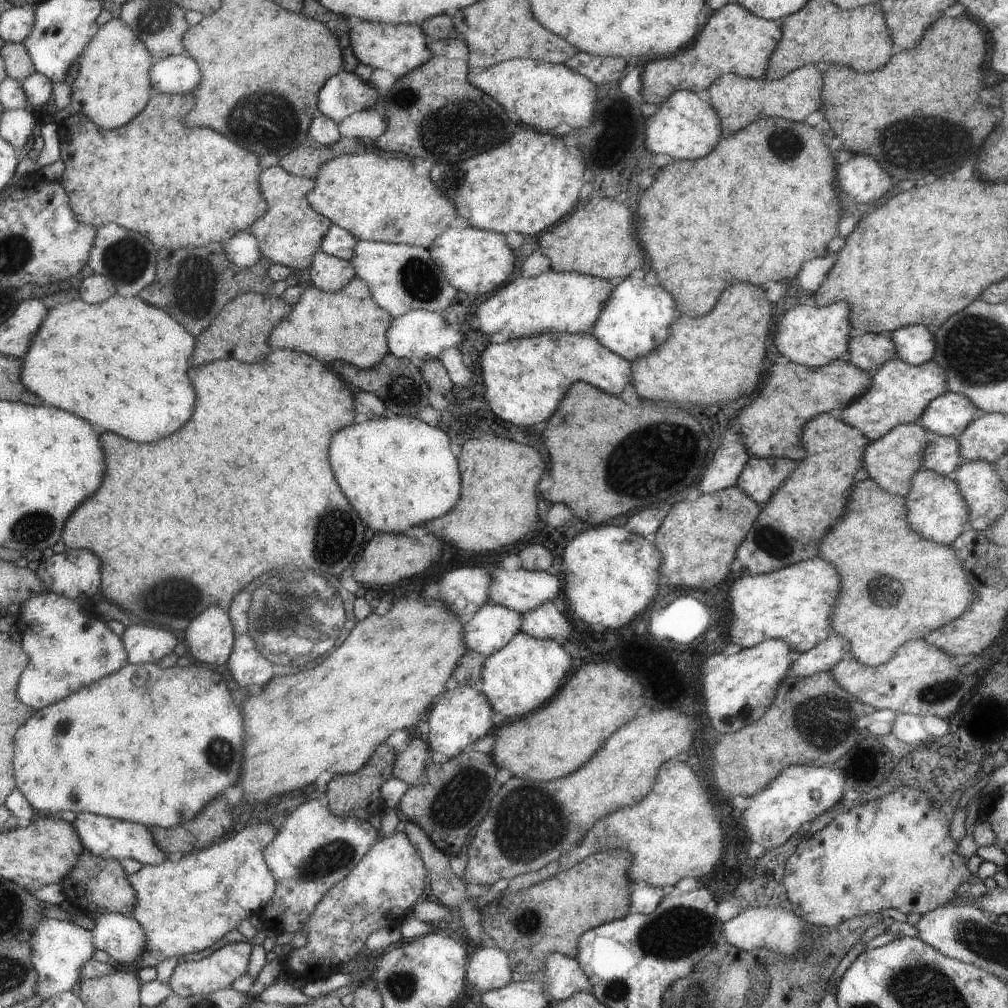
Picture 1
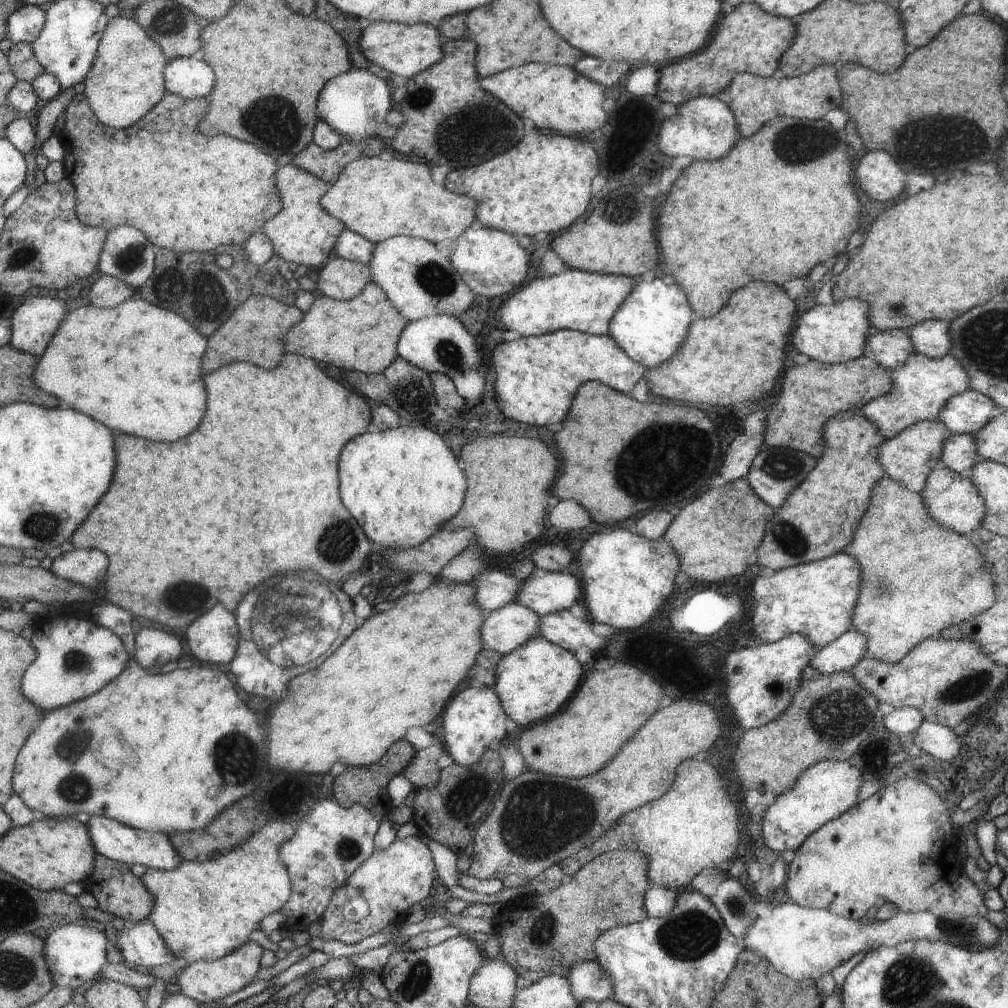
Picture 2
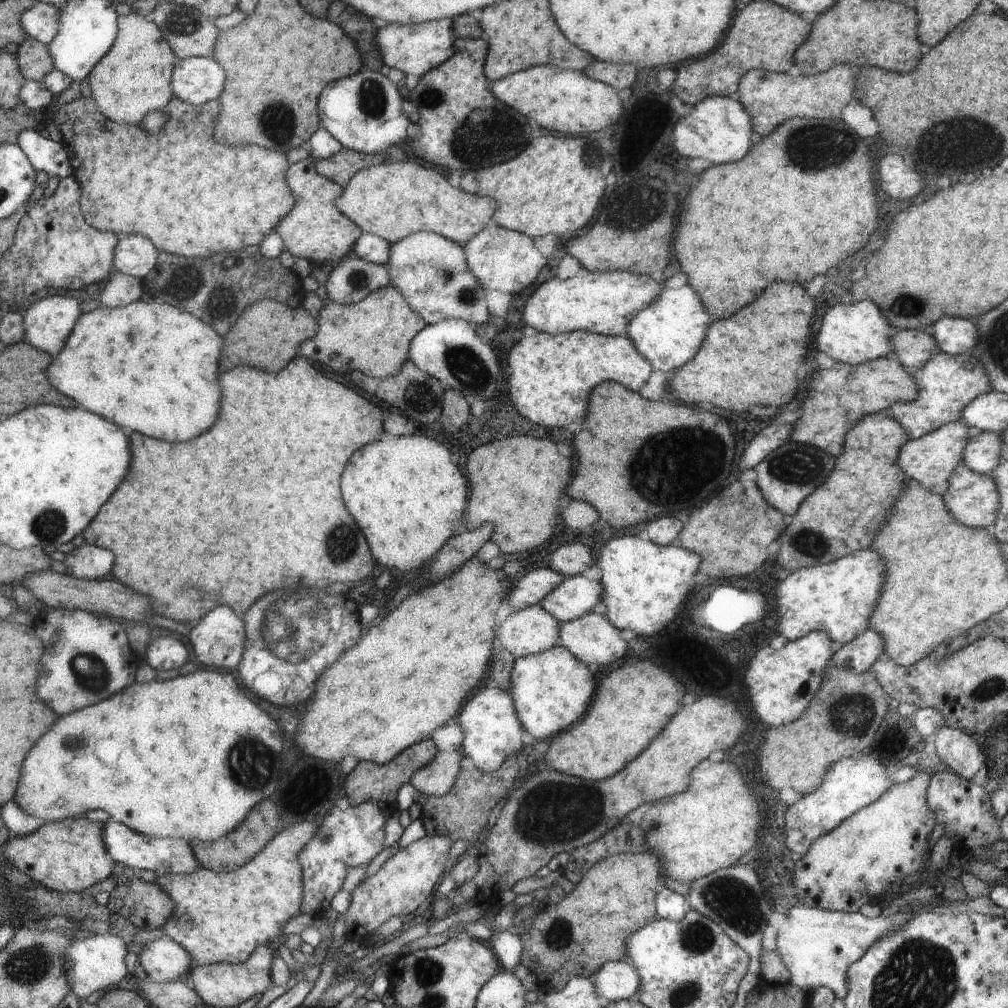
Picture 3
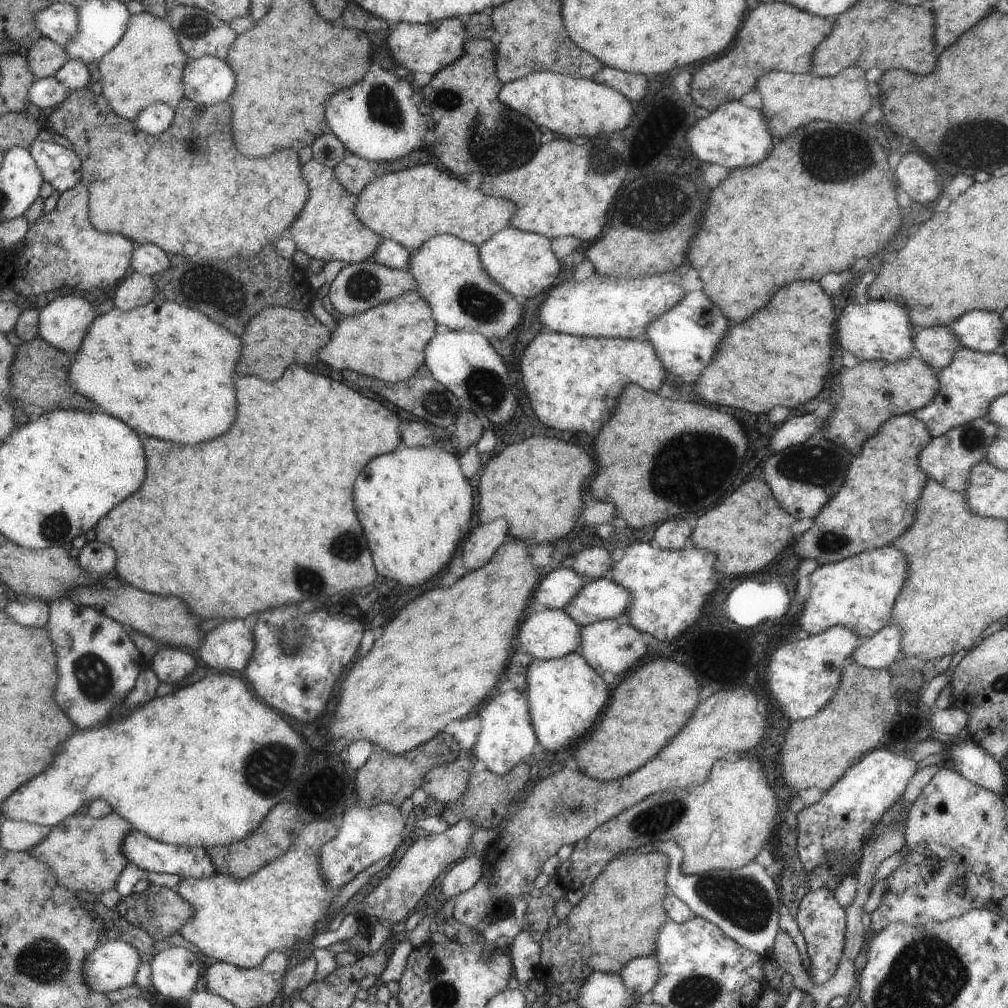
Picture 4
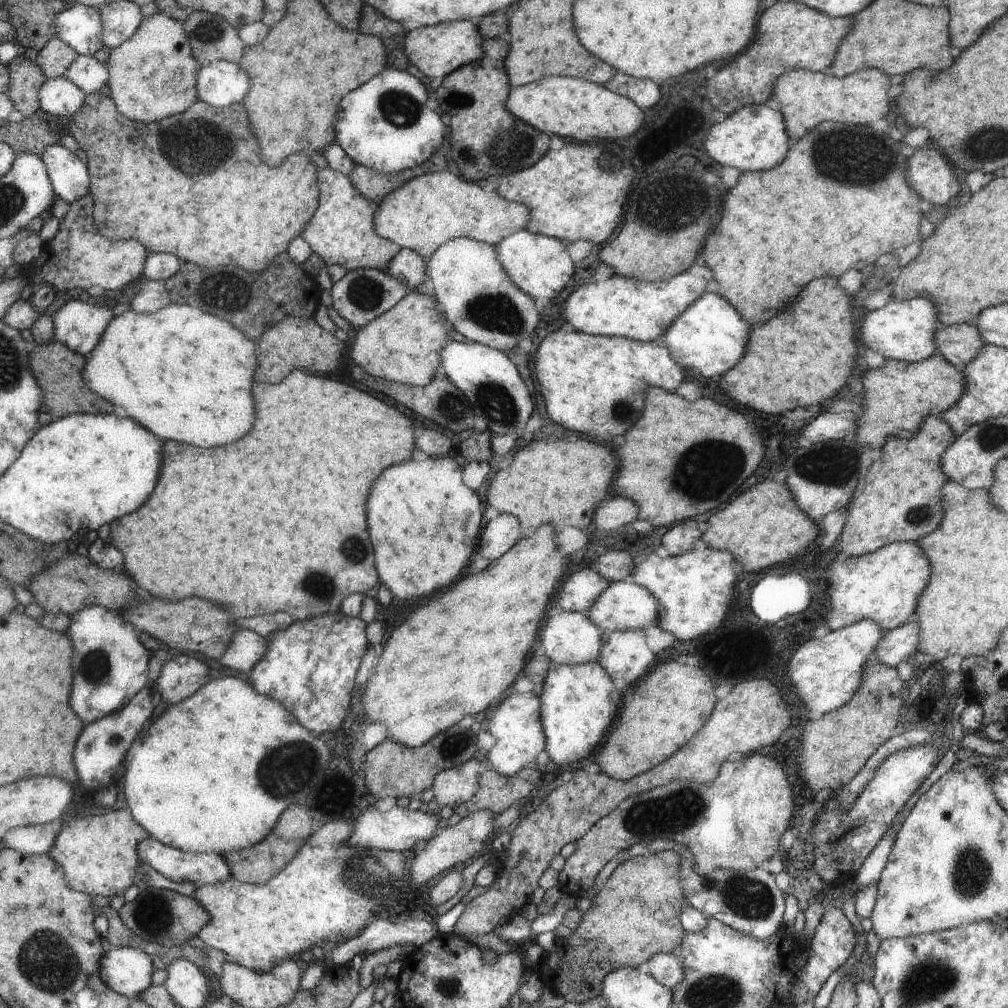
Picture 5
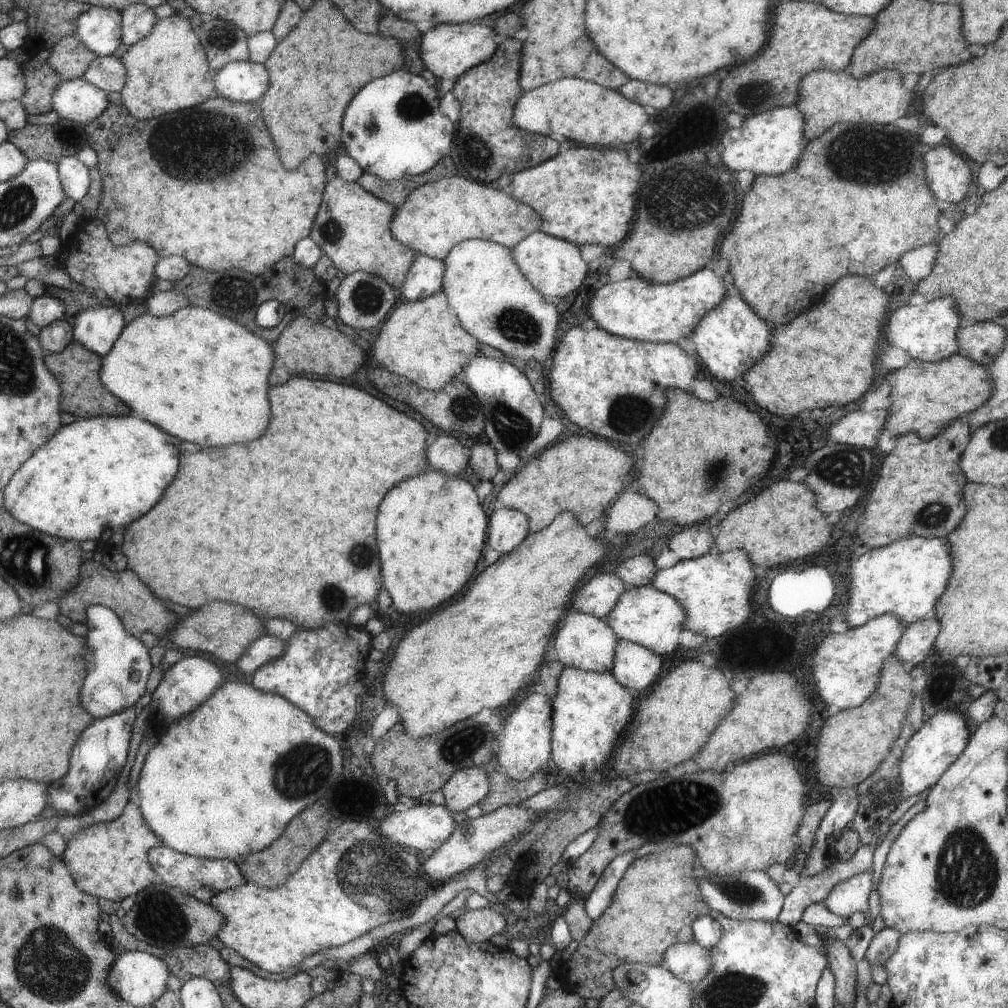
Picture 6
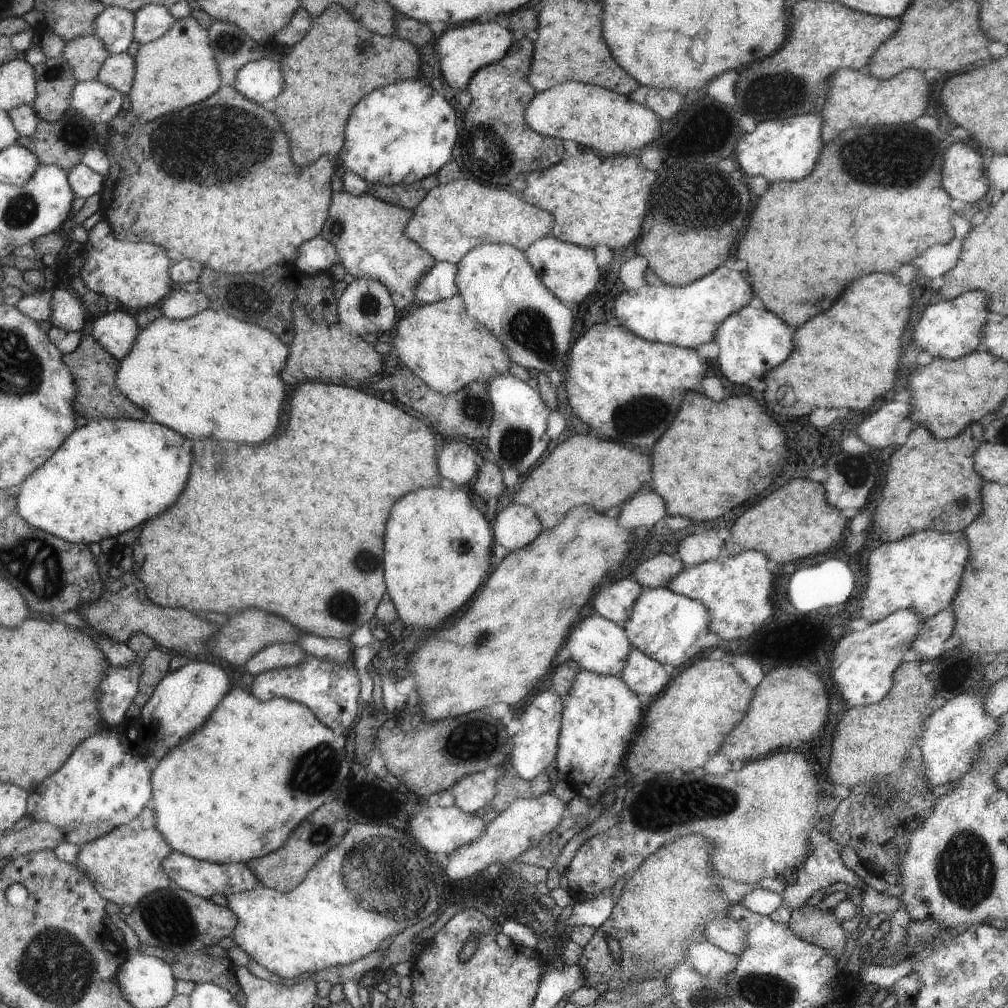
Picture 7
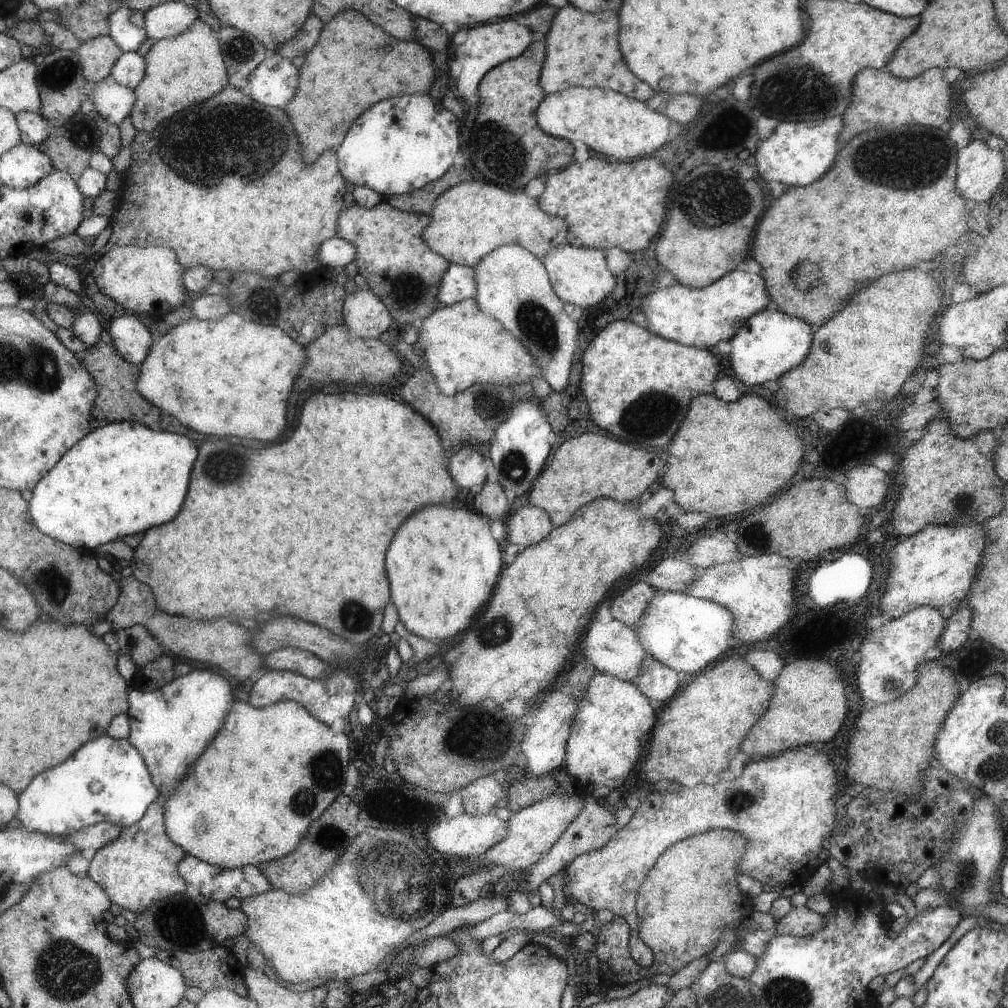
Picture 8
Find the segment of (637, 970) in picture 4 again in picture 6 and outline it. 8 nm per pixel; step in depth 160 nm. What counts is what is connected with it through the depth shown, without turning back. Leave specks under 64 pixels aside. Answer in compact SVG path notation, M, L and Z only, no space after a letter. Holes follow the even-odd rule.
M677 943L672 945L664 954L659 965L671 971L684 983L695 984L710 969L710 949L693 943Z

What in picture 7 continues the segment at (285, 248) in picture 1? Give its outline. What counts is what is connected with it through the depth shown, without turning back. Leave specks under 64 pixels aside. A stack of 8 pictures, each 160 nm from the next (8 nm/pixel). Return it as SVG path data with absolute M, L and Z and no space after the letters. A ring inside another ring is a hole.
M333 192L327 218L324 226L321 226L320 238L323 238L327 244L335 246L337 252L337 262L339 262L345 272L354 278L371 278L387 286L391 292L393 302L396 303L397 310L407 310L408 307L415 305L413 298L413 288L419 281L419 278L429 271L435 261L425 250L419 247L415 242L406 239L404 235L405 224L413 216L408 209L382 202L366 193L353 196L349 192Z

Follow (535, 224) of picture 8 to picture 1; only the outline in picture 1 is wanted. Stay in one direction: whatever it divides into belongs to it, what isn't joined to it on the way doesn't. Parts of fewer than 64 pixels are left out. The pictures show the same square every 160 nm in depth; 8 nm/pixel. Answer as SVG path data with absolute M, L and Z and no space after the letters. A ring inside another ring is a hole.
M354 153L329 158L315 174L313 189L307 200L313 211L329 219L332 225L347 230L357 241L377 241L405 244L427 249L436 238L448 229L447 224L456 217L453 203L449 202L425 176L415 176L411 162L401 158L381 158L375 154Z

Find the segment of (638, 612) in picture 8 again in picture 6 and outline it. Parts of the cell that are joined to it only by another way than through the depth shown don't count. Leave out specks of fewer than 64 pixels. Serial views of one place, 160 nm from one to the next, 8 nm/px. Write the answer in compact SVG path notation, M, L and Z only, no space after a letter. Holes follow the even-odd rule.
M595 573L576 590L572 605L575 611L602 618L616 606L620 594L627 586L615 574Z

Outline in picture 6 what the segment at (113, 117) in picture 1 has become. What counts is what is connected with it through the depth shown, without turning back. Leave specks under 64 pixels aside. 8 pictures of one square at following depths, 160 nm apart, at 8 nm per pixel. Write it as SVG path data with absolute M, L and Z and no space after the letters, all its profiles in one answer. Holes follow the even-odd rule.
M177 12L158 20L153 32L131 45L121 60L128 72L127 84L120 93L121 102L139 120L200 105L213 95L216 72L208 65L206 52L189 19Z

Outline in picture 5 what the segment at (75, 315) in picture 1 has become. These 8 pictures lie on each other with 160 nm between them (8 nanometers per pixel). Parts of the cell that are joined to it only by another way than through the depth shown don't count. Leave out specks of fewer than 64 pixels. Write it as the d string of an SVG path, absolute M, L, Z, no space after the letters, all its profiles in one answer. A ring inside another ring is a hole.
M169 303L163 309L159 309L154 313L143 313L127 311L112 320L108 330L101 339L100 345L87 356L88 364L84 370L84 375L88 385L103 398L109 398L109 402L123 406L131 418L137 418L137 422L141 422L143 426L149 426L149 430L153 430L153 434L157 434L163 440L177 440L183 444L193 444L193 446L201 446L201 448L209 448L209 446L223 446L229 444L237 438L241 438L253 424L253 400L251 400L251 382L253 382L253 372L257 368L257 354L255 354L255 342L247 340L239 330L235 330L231 324L227 324L225 320L219 320L215 316L209 316L209 312L193 308L188 304L179 305L177 303Z

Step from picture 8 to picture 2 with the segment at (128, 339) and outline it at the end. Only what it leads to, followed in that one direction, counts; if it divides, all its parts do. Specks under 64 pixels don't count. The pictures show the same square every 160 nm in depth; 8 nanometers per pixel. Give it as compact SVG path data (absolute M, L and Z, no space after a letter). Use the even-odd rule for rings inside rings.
M27 298L26 302L13 314L11 318L11 343L15 350L21 350L27 354L33 354L41 357L41 354L45 354L45 350L49 348L49 342L51 338L55 336L55 332L59 330L61 322L65 320L67 316L67 302L65 300L59 300L59 298Z

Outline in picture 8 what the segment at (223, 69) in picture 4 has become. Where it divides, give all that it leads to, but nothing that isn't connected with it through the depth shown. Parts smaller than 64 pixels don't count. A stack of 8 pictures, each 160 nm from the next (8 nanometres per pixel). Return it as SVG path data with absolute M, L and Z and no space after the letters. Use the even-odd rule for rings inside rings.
M279 53L268 56L256 66L248 78L245 92L263 106L283 108L295 94L297 68Z

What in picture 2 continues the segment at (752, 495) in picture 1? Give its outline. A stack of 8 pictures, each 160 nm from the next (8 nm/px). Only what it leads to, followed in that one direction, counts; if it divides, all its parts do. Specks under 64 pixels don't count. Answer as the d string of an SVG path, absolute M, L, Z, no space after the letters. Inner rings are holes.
M766 448L751 460L749 471L744 478L763 502L767 503L769 507L777 509L785 502L789 492L811 472L813 466L816 466L816 460L815 457L804 452L787 450L787 448Z

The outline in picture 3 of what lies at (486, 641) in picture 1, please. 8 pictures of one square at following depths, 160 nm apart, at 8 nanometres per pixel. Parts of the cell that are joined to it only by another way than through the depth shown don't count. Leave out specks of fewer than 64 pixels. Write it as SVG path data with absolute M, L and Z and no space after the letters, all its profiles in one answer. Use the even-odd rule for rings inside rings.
M537 604L512 611L497 629L497 642L516 657L524 657L557 646L559 632L557 618Z

